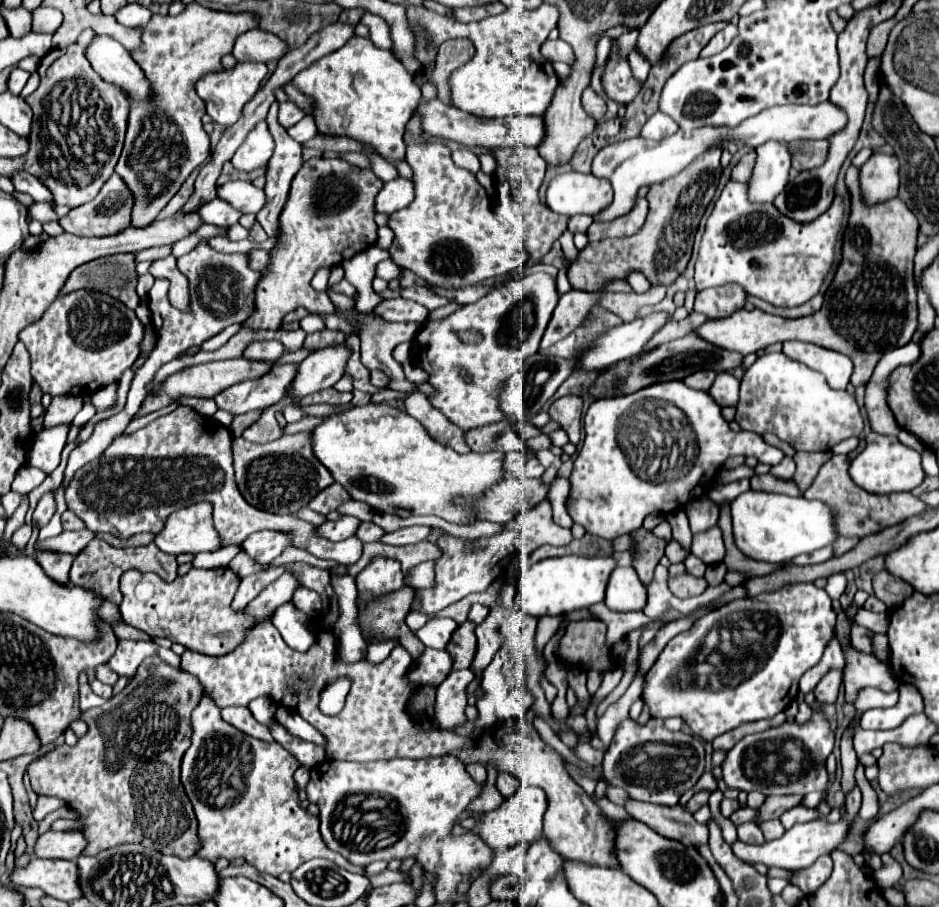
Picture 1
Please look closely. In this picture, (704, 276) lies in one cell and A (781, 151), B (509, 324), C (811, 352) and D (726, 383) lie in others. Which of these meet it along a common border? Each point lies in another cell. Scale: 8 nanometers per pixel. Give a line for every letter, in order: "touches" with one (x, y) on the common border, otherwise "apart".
A: touches (753, 200)
B: apart
C: apart
D: apart

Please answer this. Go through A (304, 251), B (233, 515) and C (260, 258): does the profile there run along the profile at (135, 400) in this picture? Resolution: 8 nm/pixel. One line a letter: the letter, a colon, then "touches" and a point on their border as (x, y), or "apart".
A: touches (253, 299)
B: touches (93, 458)
C: touches (249, 266)

